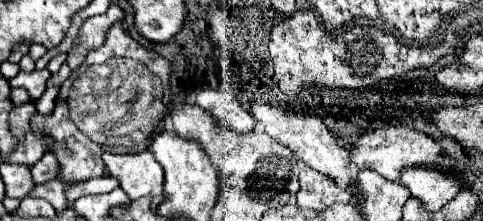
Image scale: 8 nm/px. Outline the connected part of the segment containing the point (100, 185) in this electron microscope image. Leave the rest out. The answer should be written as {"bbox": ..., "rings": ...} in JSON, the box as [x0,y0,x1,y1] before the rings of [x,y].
{"bbox":[69,177,119,201],"rings":[[[101,177],[101,179],[93,179],[93,181],[85,181],[83,185],[75,185],[71,191],[69,191],[69,197],[71,201],[79,199],[81,195],[95,195],[95,193],[109,193],[113,191],[115,187],[119,187],[119,181],[115,181],[113,177]]]}

